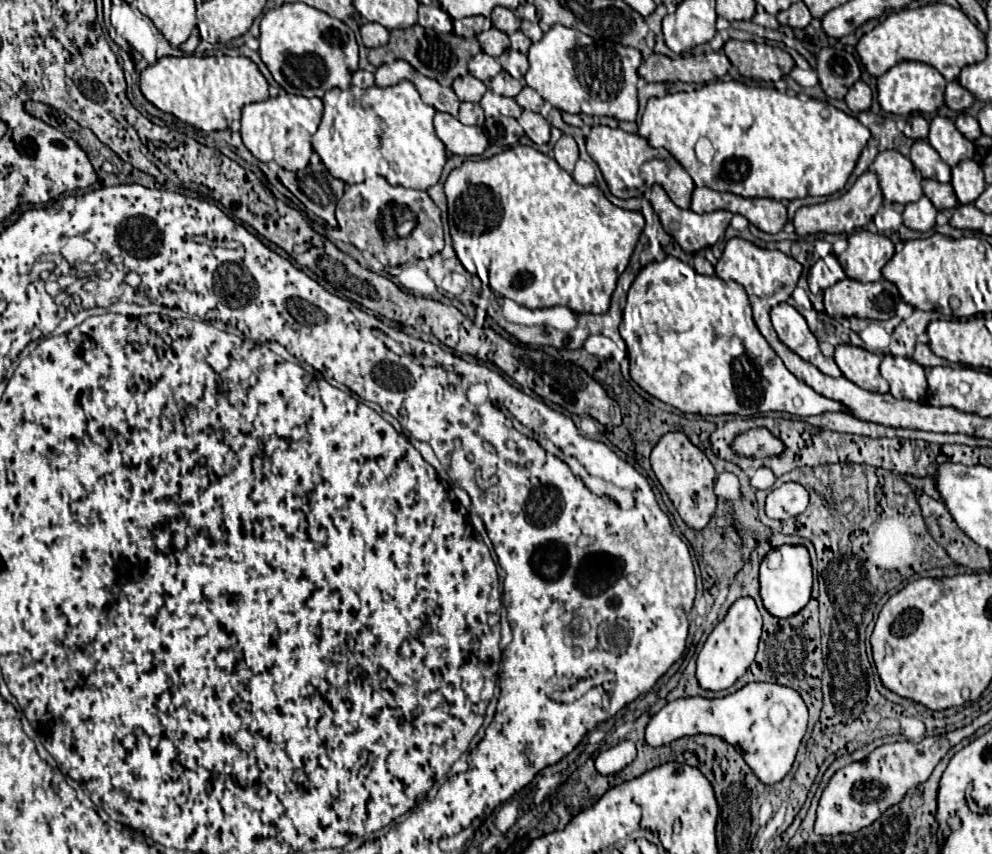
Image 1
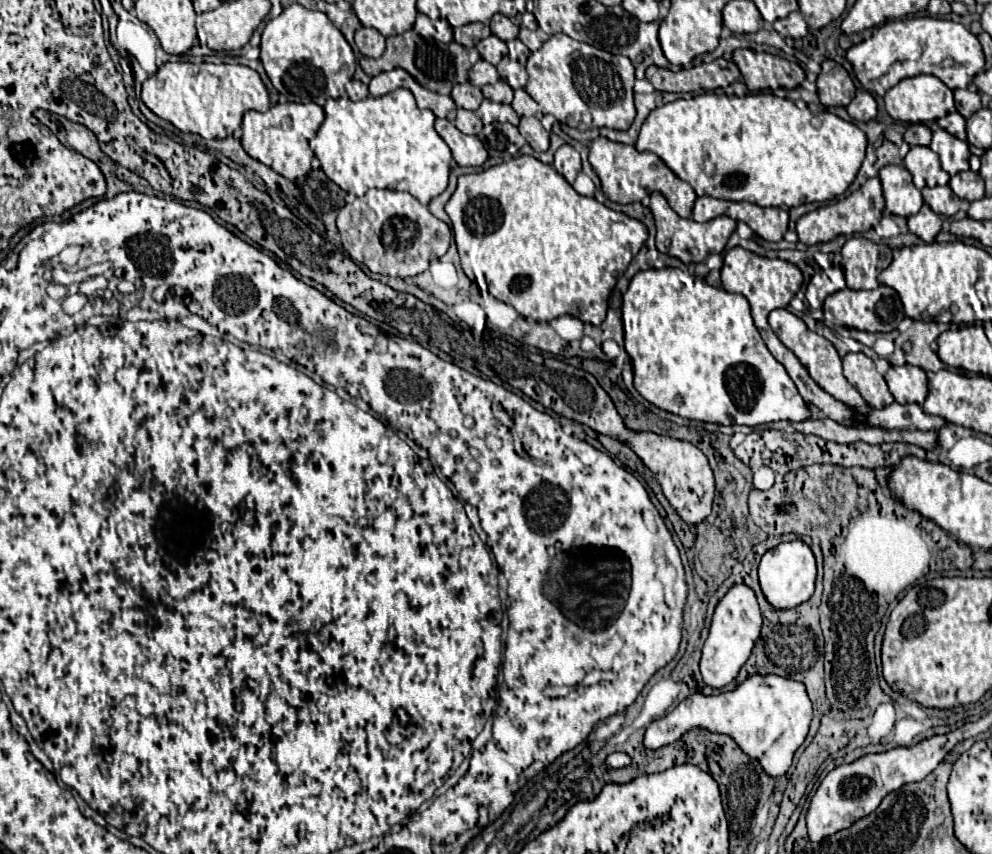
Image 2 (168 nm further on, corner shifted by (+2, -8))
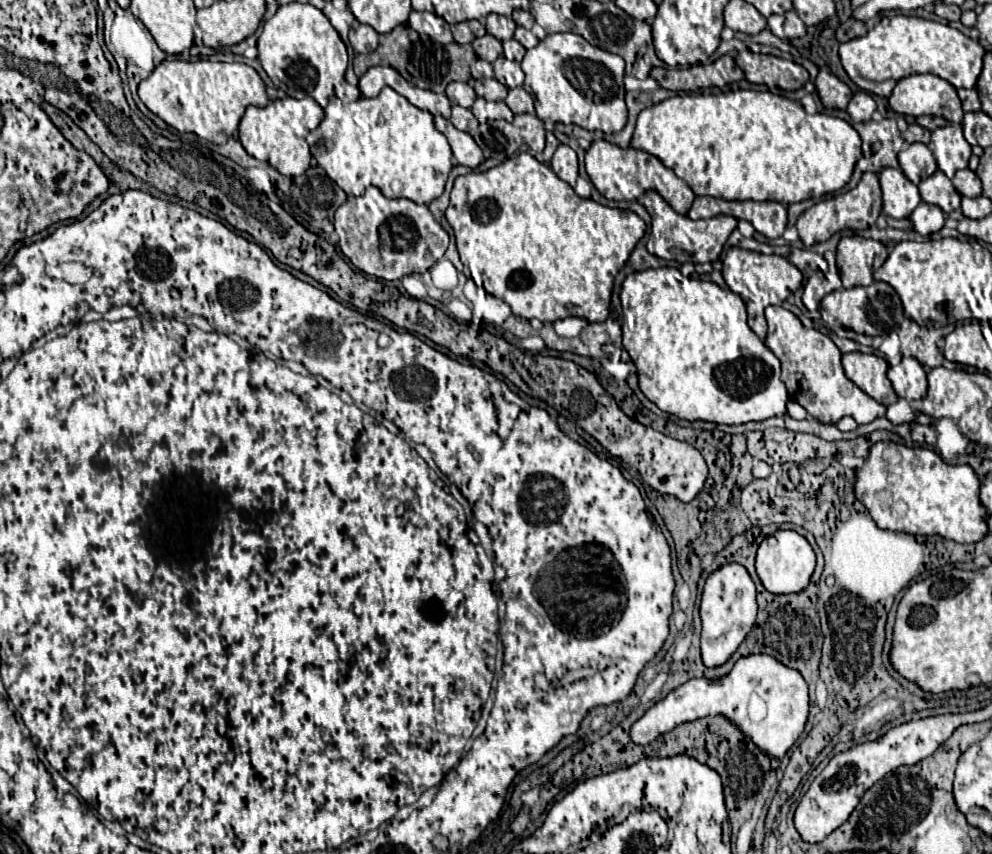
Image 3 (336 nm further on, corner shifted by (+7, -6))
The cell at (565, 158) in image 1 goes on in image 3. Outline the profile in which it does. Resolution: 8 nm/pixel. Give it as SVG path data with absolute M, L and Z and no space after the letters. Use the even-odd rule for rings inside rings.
M560 144L552 156L552 162L550 162L552 170L562 178L566 180L570 186L576 186L576 180L578 180L578 160L576 160L576 152L566 146L566 144Z

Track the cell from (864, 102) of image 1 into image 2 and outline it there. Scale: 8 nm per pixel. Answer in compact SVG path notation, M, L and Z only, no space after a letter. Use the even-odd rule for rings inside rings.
M859 90L857 96L851 100L851 104L847 106L847 112L853 120L859 120L859 122L867 122L867 120L873 120L875 114L877 114L877 102L875 98L865 92L865 90Z

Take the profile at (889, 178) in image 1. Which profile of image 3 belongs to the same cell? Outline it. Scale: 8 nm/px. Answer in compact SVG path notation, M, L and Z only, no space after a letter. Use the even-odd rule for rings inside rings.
M884 168L880 172L880 188L884 198L884 214L890 218L908 218L922 202L916 184L912 184L902 170Z

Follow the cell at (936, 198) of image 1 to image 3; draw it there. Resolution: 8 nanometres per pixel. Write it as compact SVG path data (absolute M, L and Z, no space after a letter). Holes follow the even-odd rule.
M940 170L936 174L928 176L926 180L922 180L918 184L918 190L920 190L920 196L922 196L924 202L940 206L946 214L960 208L960 198L962 196L956 192L950 178Z

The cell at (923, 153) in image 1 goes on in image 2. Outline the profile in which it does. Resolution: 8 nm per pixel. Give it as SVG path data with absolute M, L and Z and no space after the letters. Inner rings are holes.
M913 146L903 164L911 172L919 190L925 186L945 186L949 182L949 174L943 172L937 154L929 146Z

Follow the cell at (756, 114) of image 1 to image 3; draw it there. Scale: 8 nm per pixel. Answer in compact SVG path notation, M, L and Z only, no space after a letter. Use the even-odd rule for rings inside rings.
M738 90L706 96L684 94L668 98L640 112L630 146L660 158L660 162L674 170L696 196L758 202L774 200L780 204L820 198L840 190L850 182L854 164L862 156L860 136L848 122L828 114L808 114L800 102L768 90Z

